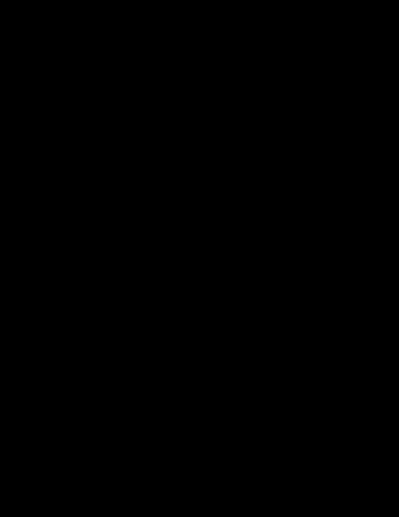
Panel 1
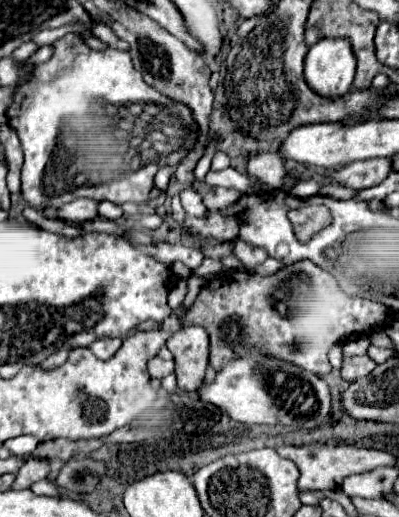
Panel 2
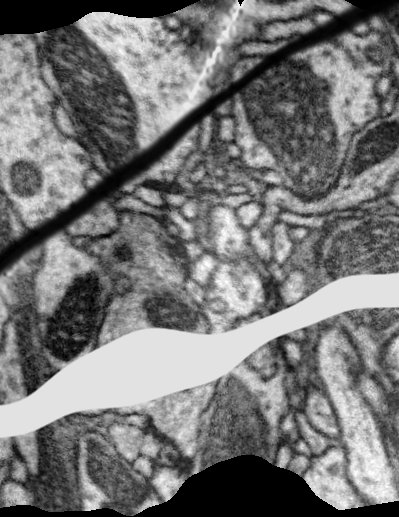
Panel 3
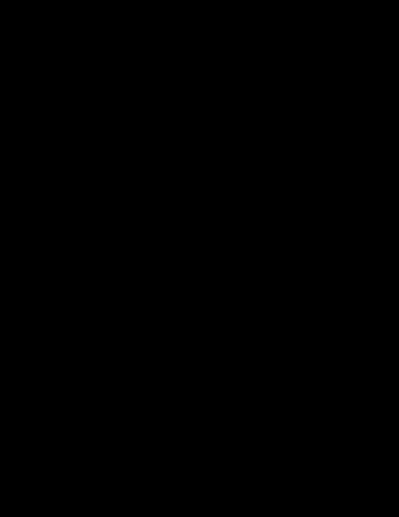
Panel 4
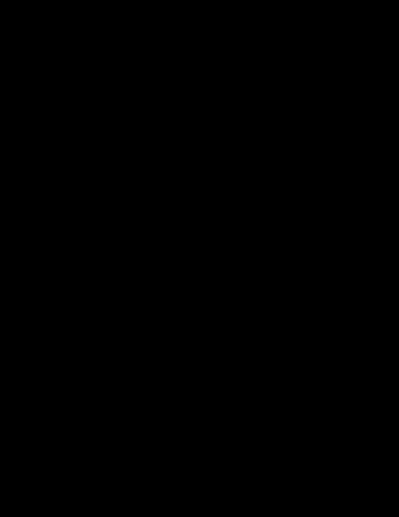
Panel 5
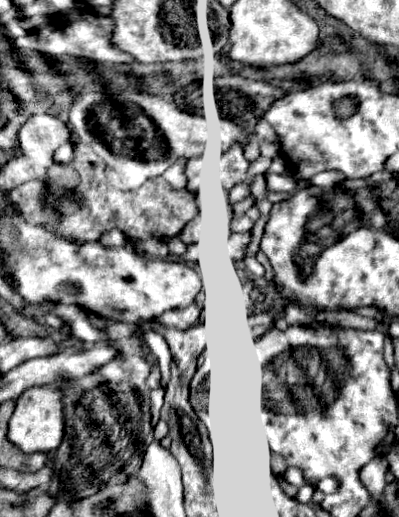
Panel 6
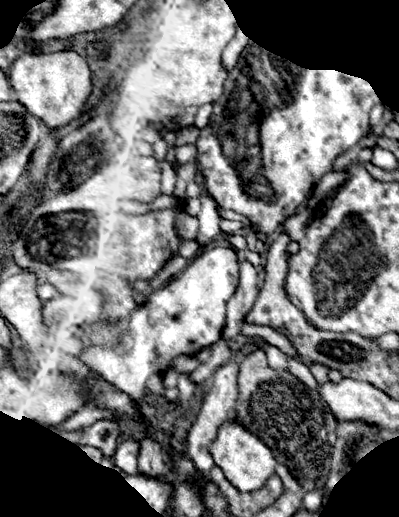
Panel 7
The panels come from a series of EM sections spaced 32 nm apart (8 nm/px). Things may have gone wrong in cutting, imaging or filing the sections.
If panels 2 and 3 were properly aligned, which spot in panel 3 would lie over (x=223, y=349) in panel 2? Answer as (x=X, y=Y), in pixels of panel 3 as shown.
(x=100, y=248)

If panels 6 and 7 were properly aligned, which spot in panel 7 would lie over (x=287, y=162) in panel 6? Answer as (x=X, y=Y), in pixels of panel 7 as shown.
(x=171, y=132)

